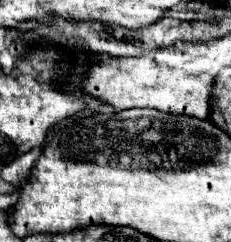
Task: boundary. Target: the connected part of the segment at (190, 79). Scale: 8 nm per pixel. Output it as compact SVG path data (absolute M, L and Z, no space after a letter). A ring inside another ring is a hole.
M176 42L174 46L148 50L140 58L104 58L96 60L90 68L88 78L82 82L82 92L98 98L114 110L124 108L156 108L170 114L184 114L194 118L208 116L208 102L212 96L212 76L200 70L196 56L196 44ZM186 50L190 54L186 54Z

